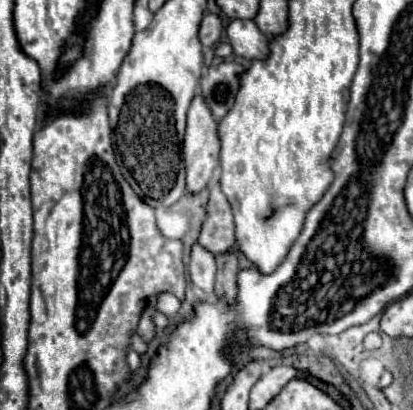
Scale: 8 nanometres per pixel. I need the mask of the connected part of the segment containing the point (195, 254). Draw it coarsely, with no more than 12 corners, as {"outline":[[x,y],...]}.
{"outline":[[196,242],[188,270],[192,284],[214,292],[216,256]]}

